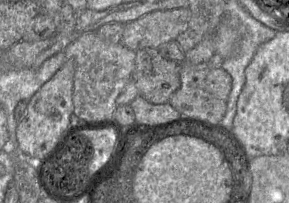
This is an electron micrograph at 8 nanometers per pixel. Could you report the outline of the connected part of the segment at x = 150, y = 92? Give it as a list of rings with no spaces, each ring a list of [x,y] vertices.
[[[145,48],[136,51],[132,78],[141,97],[153,104],[169,103],[173,93],[180,87],[181,64],[164,58],[158,49]]]

